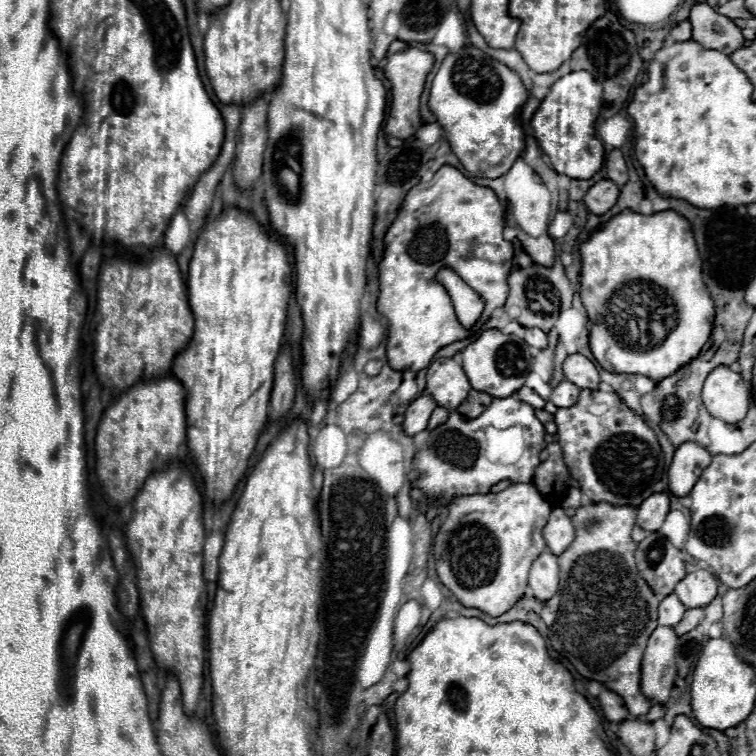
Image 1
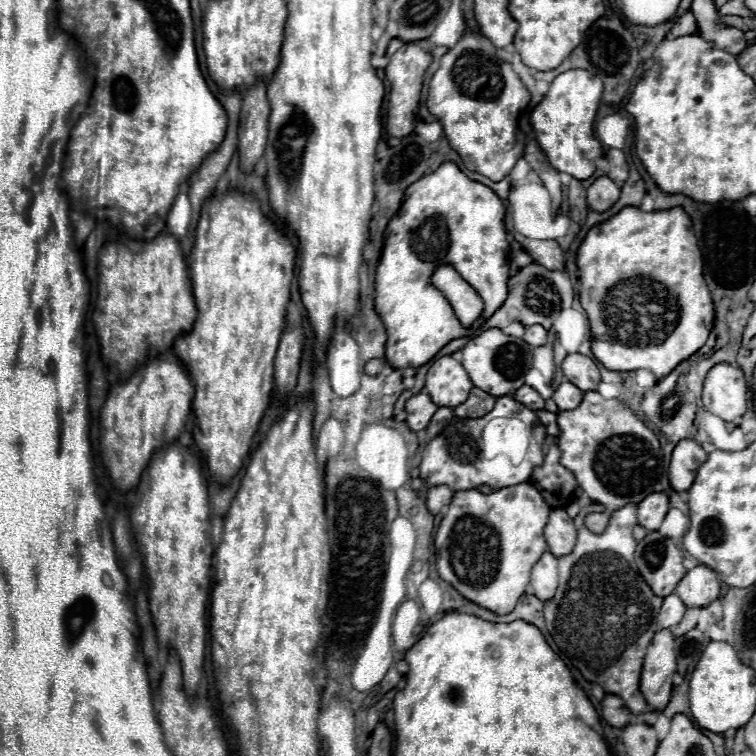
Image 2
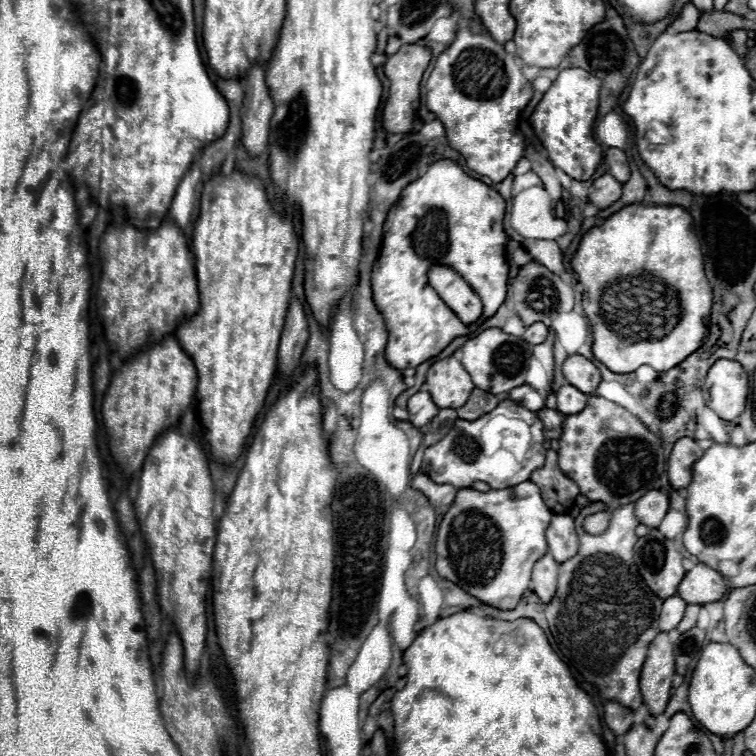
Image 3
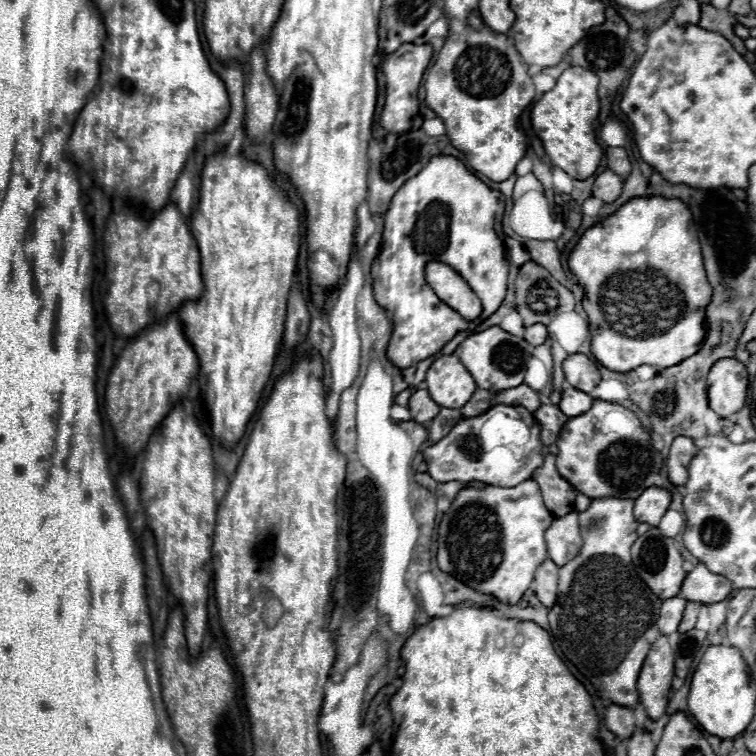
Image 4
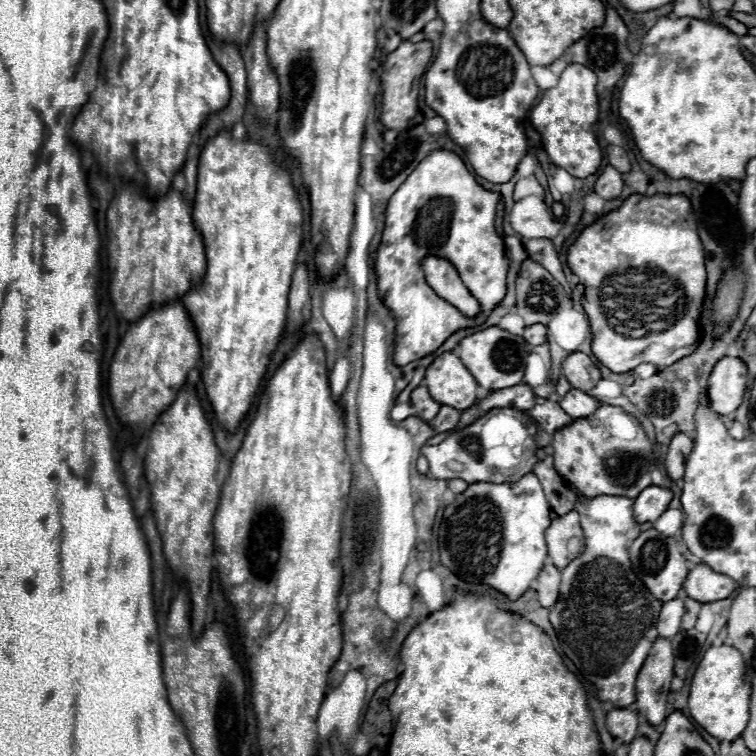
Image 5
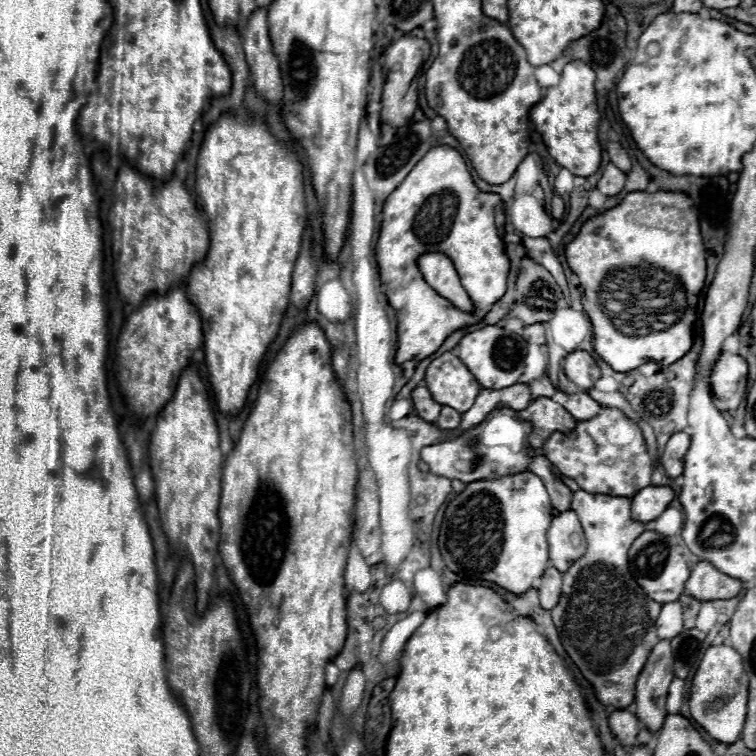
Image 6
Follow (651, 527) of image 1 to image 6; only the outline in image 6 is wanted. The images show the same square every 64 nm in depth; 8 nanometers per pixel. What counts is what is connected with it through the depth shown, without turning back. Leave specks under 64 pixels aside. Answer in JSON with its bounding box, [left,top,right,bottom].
[632,486,674,522]

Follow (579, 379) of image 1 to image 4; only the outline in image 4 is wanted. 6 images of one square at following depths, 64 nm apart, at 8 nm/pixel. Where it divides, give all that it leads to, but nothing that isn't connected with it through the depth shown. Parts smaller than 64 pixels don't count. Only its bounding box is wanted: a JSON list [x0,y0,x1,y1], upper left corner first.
[564,354,600,392]

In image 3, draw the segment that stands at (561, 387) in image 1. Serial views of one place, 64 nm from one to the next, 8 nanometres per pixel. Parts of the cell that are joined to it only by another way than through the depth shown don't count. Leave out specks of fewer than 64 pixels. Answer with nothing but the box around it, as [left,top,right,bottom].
[558,384,588,414]

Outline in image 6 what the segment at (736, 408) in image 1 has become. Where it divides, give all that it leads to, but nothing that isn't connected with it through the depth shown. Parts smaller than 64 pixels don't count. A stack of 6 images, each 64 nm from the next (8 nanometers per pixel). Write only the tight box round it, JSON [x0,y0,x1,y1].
[710,354,748,412]

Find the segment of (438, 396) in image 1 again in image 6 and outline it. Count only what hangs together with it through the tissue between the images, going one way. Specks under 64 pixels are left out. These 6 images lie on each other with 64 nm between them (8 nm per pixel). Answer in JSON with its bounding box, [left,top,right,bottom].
[424,352,482,412]

